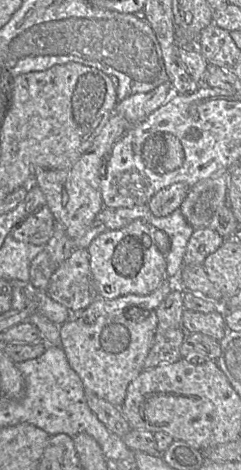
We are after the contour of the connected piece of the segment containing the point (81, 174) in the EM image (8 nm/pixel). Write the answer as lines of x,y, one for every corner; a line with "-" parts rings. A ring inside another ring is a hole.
113,113
91,146
71,167
36,171
34,183
42,191
45,205
51,211
56,224
61,224
71,239
83,235
104,208
100,182
105,174
107,157
117,140
129,128
123,117

